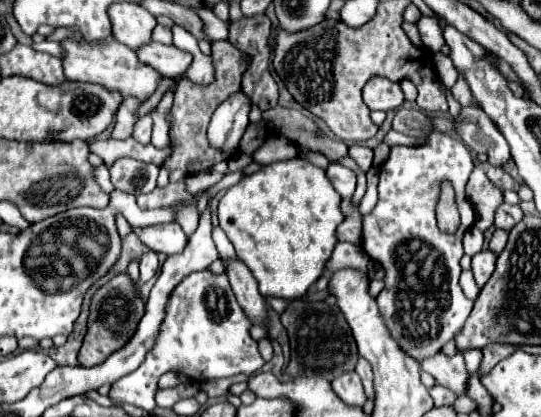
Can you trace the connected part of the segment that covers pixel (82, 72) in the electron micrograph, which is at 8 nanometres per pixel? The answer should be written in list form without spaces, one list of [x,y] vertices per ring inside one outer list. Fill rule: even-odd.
[[[63,39],[61,47],[65,49],[63,55],[63,73],[71,81],[85,81],[85,83],[99,83],[107,85],[107,89],[121,91],[123,97],[137,97],[145,101],[159,83],[159,73],[155,69],[149,69],[149,65],[141,65],[137,61],[137,55],[127,45],[121,45],[119,41],[111,43],[87,43],[87,41],[75,41],[75,39]]]

